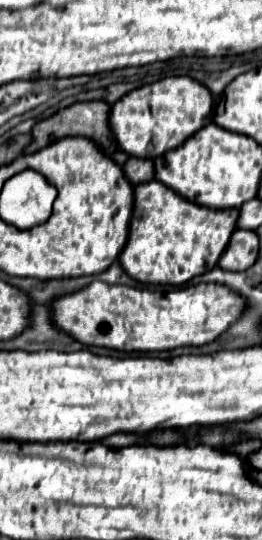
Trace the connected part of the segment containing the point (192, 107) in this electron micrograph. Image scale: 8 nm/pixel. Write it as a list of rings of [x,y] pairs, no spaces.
[[[170,76],[122,96],[110,108],[108,124],[122,152],[138,158],[156,158],[178,148],[196,130],[208,124],[212,120],[212,108],[214,96],[206,86],[188,76]]]

